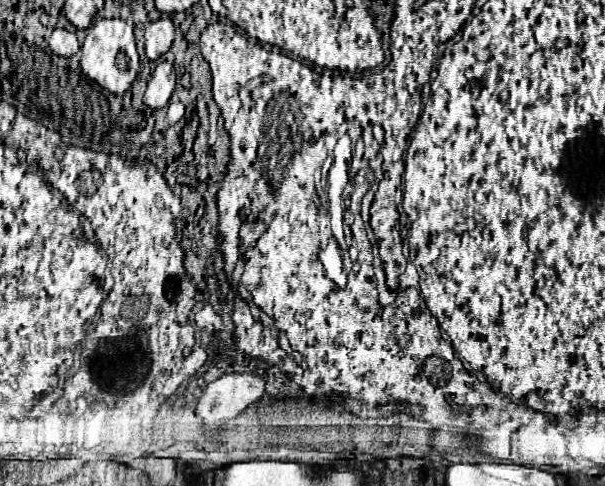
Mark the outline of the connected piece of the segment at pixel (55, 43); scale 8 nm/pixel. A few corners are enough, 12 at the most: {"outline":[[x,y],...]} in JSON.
{"outline":[[57,28],[49,48],[57,56],[79,52],[77,36]]}

